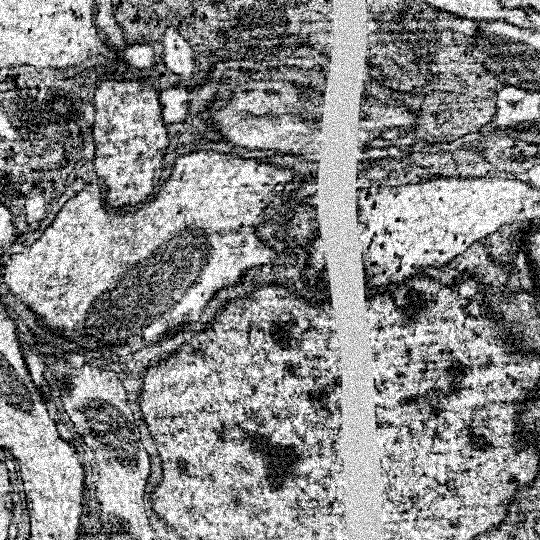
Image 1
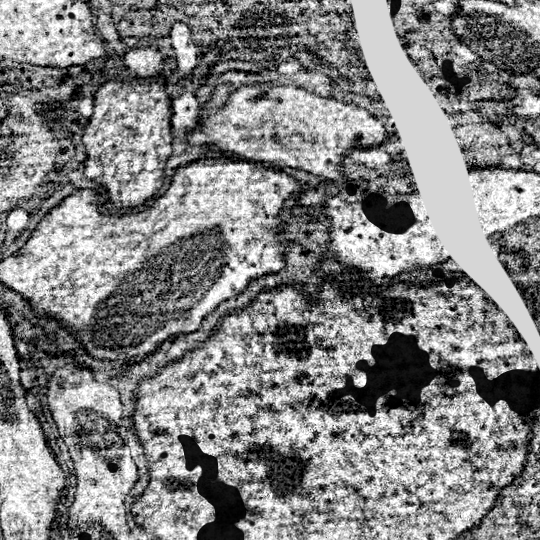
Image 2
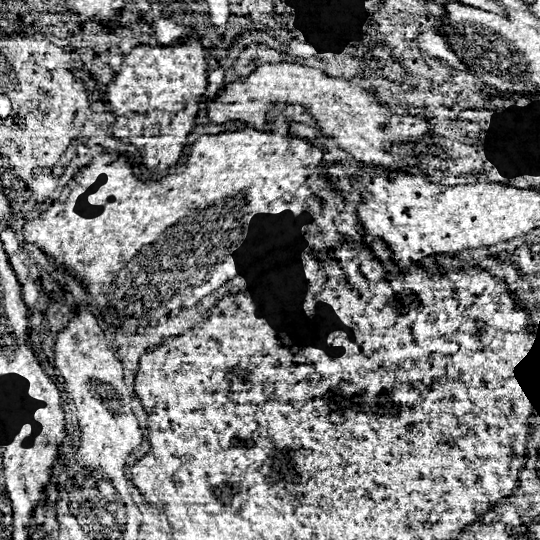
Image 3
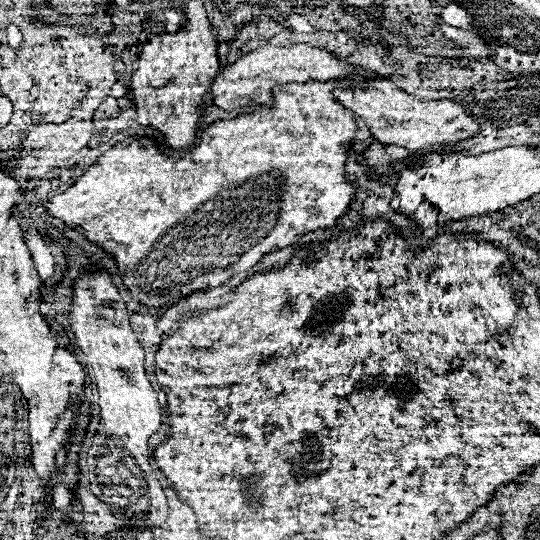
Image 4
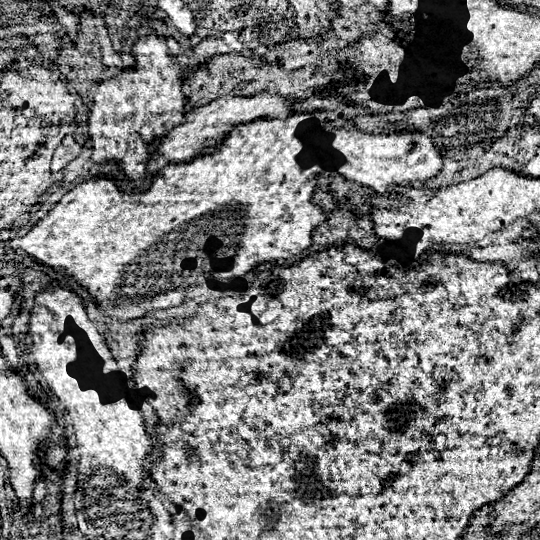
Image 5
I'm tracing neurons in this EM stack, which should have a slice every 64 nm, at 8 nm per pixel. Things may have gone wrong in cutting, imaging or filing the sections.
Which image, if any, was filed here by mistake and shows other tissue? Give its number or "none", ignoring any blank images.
none

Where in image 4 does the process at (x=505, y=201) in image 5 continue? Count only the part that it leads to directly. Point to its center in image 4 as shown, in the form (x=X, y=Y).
(x=439, y=189)

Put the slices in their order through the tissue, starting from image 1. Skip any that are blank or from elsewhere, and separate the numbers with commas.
1, 2, 3, 4, 5

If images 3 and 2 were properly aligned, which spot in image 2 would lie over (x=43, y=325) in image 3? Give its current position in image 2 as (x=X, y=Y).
(x=30, y=359)

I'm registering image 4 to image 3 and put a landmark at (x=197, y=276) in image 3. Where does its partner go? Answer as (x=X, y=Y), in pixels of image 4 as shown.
(x=225, y=263)

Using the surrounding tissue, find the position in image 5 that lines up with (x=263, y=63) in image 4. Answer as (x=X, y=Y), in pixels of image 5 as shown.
(x=229, y=111)

